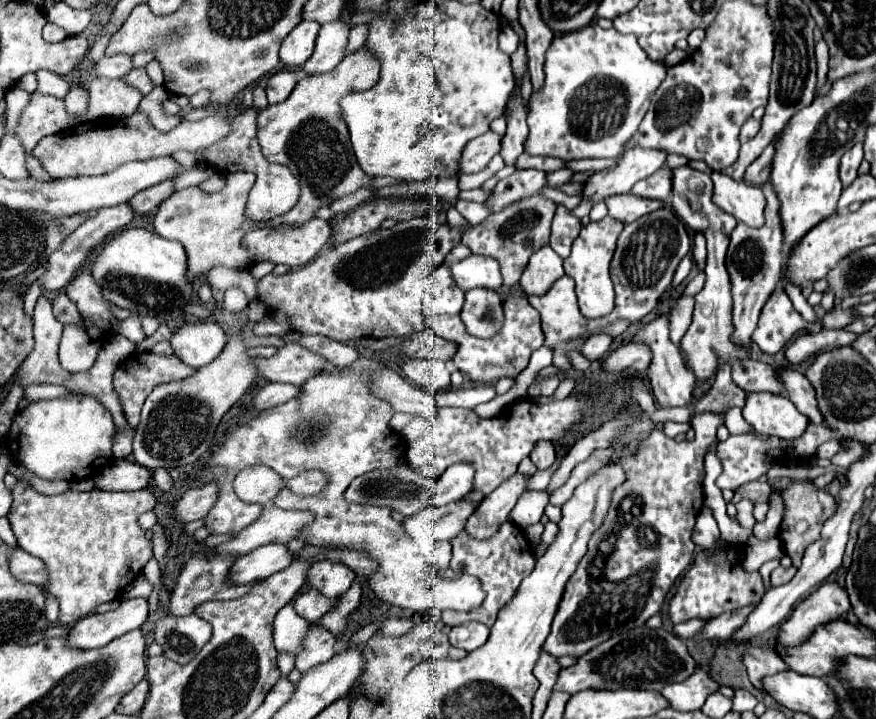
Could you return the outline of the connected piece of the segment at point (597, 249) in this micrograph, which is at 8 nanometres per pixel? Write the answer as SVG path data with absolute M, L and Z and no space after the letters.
M605 217L603 221L597 223L587 223L583 225L579 237L573 243L571 255L565 259L563 267L569 277L575 279L575 293L579 301L579 309L585 317L601 317L611 313L613 309L613 283L609 279L609 261L615 251L617 237L625 225L621 221L615 221L613 217Z

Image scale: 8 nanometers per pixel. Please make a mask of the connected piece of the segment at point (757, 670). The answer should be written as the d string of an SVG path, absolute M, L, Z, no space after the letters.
M747 645L741 661L749 673L749 681L757 689L761 689L763 677L779 673L779 671L787 671L787 665L783 663L783 659L763 645Z

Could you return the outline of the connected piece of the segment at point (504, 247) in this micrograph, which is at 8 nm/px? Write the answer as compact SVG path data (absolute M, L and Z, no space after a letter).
M537 193L535 197L527 197L523 201L515 201L507 205L505 209L487 217L487 221L483 221L481 225L465 231L461 243L467 245L473 253L497 259L503 273L503 285L513 287L521 279L523 269L527 269L527 261L531 253L535 253L535 249L541 249L543 245L549 243L555 209L557 209L555 201Z

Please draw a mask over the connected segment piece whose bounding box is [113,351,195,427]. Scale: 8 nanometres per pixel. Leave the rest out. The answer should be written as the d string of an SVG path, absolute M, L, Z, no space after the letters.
M137 351L131 353L129 359L125 359L113 375L113 387L119 393L119 399L121 399L121 405L123 405L123 411L125 411L125 417L127 417L129 425L131 427L139 425L139 415L141 415L143 401L147 399L147 395L151 393L153 387L157 387L161 383L185 379L193 373L195 373L195 369L189 367L189 365L183 365L183 361L179 361L175 355L161 357L161 355L155 355L155 353L137 353Z

